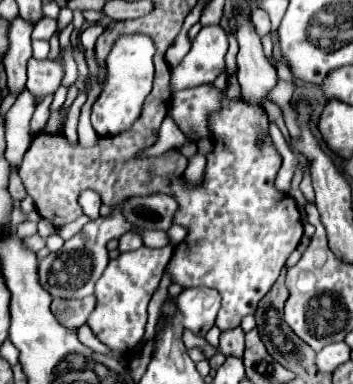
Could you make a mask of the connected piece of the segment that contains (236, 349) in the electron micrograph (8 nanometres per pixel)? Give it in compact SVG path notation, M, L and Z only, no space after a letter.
M240 326L230 328L220 334L220 352L224 356L238 356L244 354L244 330Z

